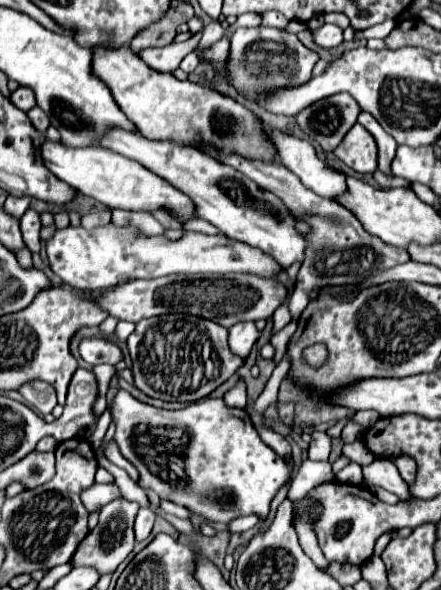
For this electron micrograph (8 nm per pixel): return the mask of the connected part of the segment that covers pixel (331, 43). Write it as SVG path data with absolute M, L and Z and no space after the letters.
M323 25L313 31L313 41L323 49L337 47L343 41L343 29L337 25Z

